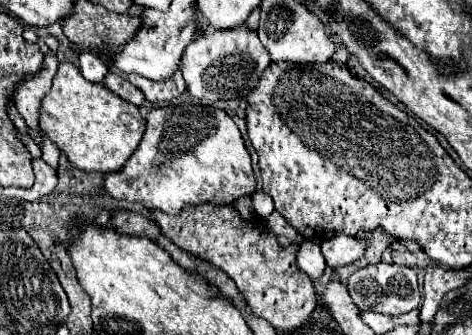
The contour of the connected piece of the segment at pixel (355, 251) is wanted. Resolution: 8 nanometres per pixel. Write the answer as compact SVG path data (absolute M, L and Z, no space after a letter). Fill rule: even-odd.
M339 234L337 238L329 238L321 242L321 252L327 260L327 266L331 268L345 266L359 260L365 254L365 248L367 248L365 240L351 238L345 234Z

